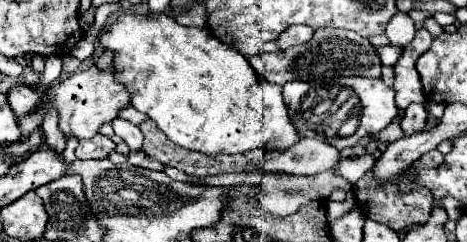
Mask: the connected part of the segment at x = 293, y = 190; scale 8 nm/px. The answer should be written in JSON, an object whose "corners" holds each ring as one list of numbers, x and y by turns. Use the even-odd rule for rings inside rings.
{"corners":[[332,170,314,176,292,176,292,174,262,174,260,176,260,206,276,216,290,216,310,200,324,200,334,188,350,190,350,184,336,176]]}

